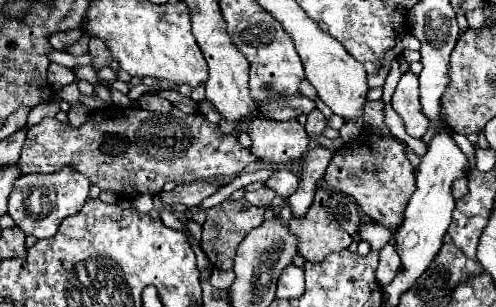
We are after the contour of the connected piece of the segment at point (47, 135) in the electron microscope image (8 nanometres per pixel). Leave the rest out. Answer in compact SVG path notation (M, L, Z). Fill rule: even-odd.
M107 106L103 110L95 110L87 116L87 122L79 128L69 124L61 124L57 118L45 118L37 126L31 126L27 132L25 146L21 150L19 166L21 174L53 174L63 166L71 166L89 178L91 184L97 184L101 190L111 190L121 198L135 198L139 194L159 194L165 182L187 184L195 180L209 180L219 176L237 176L251 162L257 162L247 148L237 144L235 136L223 134L217 124L209 122L201 112L185 114L179 108L171 108L167 114L149 112L135 106Z

